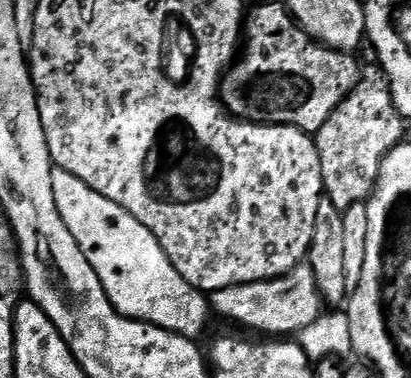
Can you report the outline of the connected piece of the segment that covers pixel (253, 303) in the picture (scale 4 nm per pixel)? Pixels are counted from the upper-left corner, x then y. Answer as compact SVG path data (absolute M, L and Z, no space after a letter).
M306 262L299 264L289 274L278 276L272 280L249 282L225 286L221 290L210 293L209 303L212 313L223 320L232 320L251 332L264 332L267 338L291 338L305 326L313 326L324 311L323 299L319 297L317 280L313 278L313 270Z

